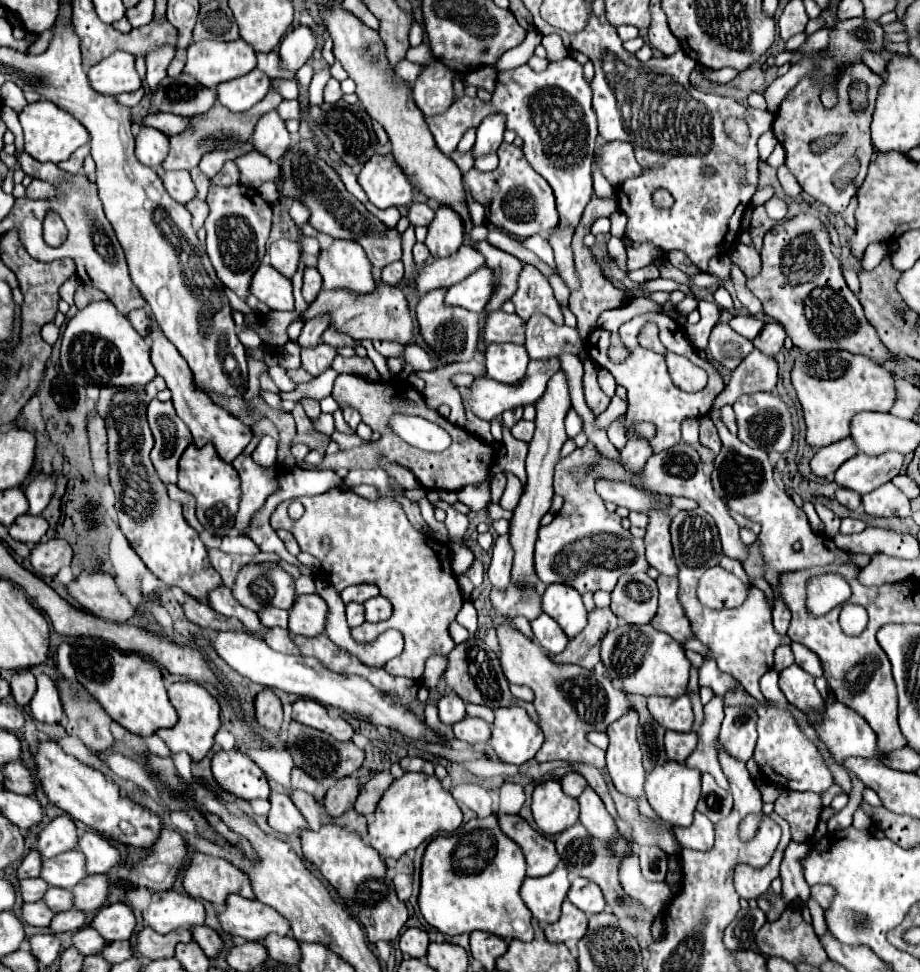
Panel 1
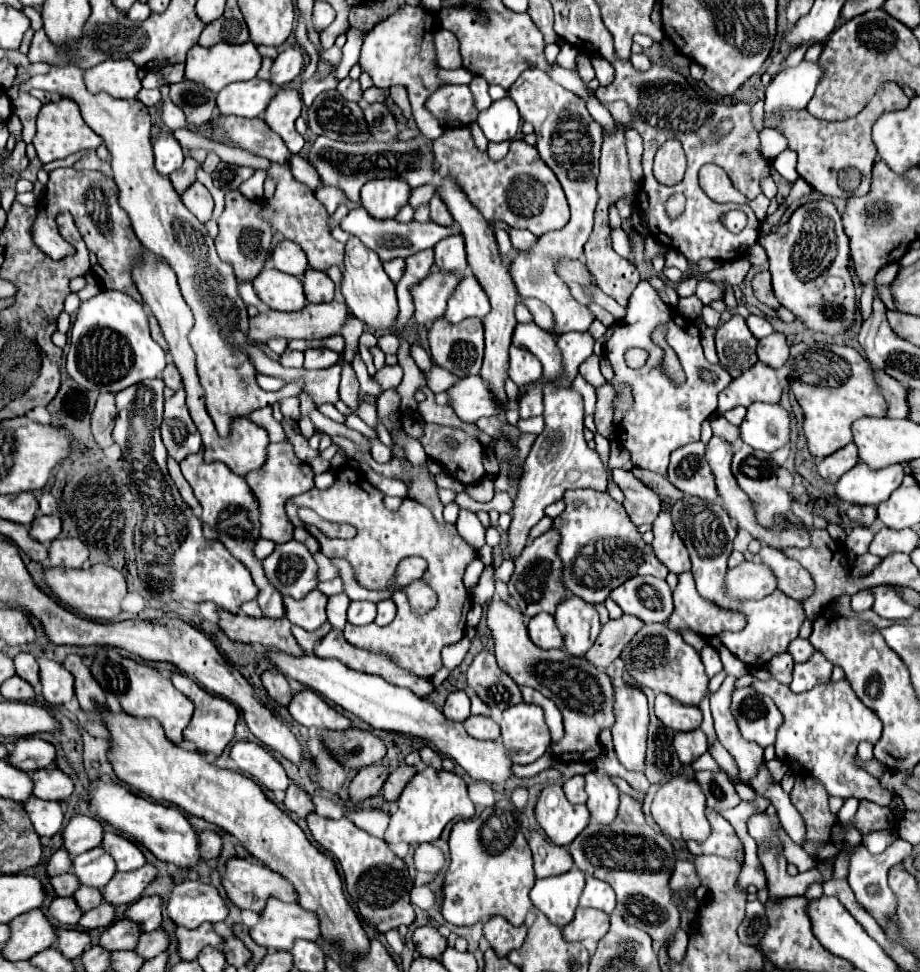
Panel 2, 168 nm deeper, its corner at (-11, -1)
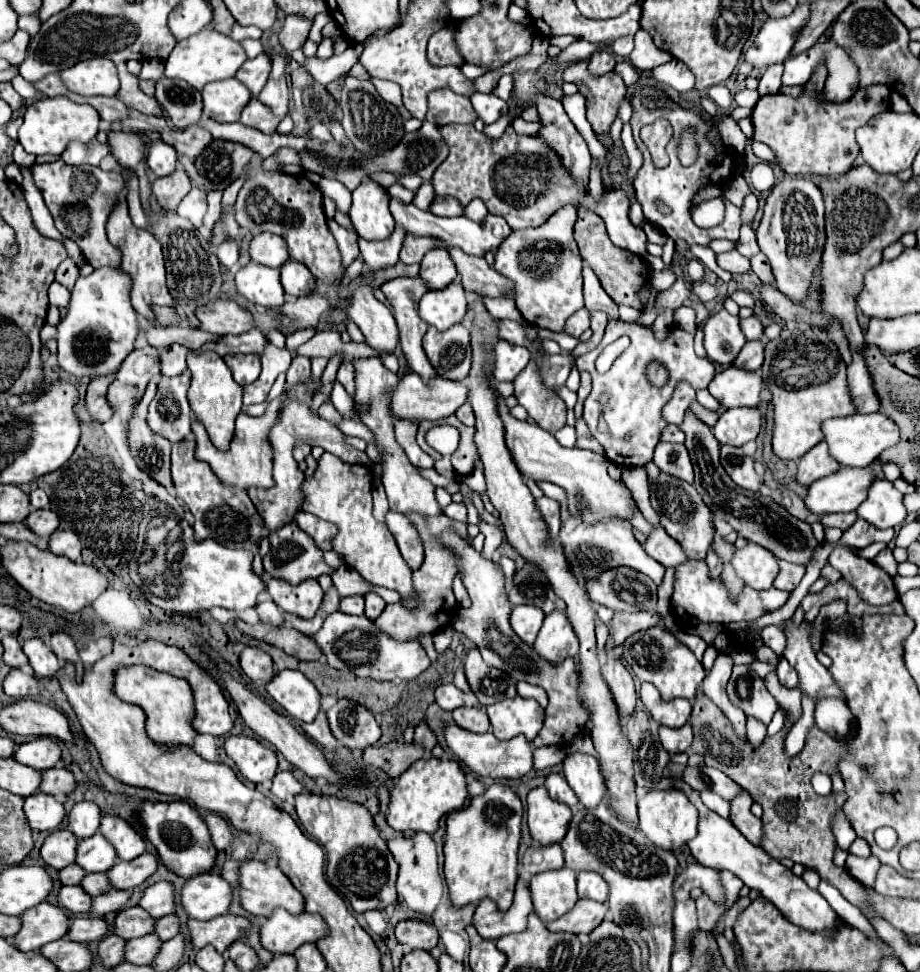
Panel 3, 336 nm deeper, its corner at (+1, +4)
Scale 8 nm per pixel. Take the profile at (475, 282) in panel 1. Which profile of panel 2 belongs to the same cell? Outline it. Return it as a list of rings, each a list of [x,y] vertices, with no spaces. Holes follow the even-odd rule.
[[[469,274],[461,280],[461,286],[457,286],[453,298],[449,298],[447,304],[447,312],[445,318],[453,324],[475,316],[475,318],[483,318],[485,314],[489,314],[491,306],[489,306],[489,298],[483,290],[483,286],[479,284],[479,280]]]

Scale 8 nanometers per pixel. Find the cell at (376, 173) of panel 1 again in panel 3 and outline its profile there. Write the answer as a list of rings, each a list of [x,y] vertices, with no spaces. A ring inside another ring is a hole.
[[[365,181],[353,191],[353,205],[349,215],[355,231],[363,239],[383,241],[389,239],[395,229],[387,193],[375,181]]]

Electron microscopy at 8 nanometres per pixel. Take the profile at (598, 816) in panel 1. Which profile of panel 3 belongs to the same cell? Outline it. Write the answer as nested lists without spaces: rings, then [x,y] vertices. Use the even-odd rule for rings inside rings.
[[[567,755],[563,759],[563,775],[583,807],[593,809],[605,797],[605,781],[599,771],[599,761],[593,755]]]

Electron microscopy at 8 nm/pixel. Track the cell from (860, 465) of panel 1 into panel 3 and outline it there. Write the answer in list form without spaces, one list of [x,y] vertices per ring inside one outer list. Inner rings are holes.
[[[839,469],[837,473],[817,479],[809,485],[805,507],[815,515],[849,513],[855,511],[867,497],[867,489],[873,483],[873,469]]]

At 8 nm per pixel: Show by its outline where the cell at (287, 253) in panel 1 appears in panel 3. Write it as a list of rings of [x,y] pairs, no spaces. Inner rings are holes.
[[[259,233],[249,243],[249,257],[251,261],[267,267],[281,267],[289,253],[285,249],[285,239],[273,233]]]

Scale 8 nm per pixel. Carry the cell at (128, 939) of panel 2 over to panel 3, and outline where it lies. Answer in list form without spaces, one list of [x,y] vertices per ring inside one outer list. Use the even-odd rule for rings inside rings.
[[[129,907],[123,909],[113,925],[113,933],[123,939],[135,939],[153,933],[155,919],[141,907]]]

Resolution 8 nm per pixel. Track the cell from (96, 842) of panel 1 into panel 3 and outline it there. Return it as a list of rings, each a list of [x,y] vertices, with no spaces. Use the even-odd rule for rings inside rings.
[[[105,815],[101,819],[101,829],[99,829],[109,841],[111,845],[117,849],[119,859],[129,861],[139,857],[141,853],[145,853],[145,839],[121,817],[117,815]]]

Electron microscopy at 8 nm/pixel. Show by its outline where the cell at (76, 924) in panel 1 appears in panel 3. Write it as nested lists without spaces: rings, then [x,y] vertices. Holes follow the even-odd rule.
[[[111,889],[109,893],[103,893],[101,897],[93,899],[93,915],[107,915],[107,913],[117,913],[129,903],[131,893],[121,891],[121,889]]]

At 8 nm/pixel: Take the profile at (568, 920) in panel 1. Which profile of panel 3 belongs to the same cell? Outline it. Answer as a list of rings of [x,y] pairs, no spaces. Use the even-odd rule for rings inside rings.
[[[579,899],[575,907],[565,913],[563,917],[555,919],[553,923],[547,923],[549,931],[569,931],[569,933],[591,933],[605,917],[607,909],[603,903],[597,903],[593,899]]]

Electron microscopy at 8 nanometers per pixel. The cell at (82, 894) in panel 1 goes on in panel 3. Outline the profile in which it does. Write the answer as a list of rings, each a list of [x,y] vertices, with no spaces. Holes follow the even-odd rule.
[[[143,853],[141,857],[135,857],[131,861],[119,861],[113,865],[113,869],[107,871],[111,887],[133,891],[137,885],[141,885],[147,877],[151,877],[157,871],[157,857],[153,853]]]

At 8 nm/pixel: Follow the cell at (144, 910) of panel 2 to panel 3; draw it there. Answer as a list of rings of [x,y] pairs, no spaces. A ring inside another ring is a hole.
[[[159,881],[153,883],[151,887],[145,889],[145,895],[141,897],[139,903],[151,917],[159,919],[165,915],[175,913],[175,887],[169,881]]]

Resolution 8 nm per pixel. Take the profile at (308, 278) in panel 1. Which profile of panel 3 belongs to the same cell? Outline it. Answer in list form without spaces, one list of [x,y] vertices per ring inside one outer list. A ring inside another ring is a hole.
[[[287,259],[279,267],[279,271],[281,271],[281,285],[283,285],[287,295],[291,295],[291,297],[305,297],[305,295],[311,295],[311,291],[315,289],[313,275],[299,261]]]

